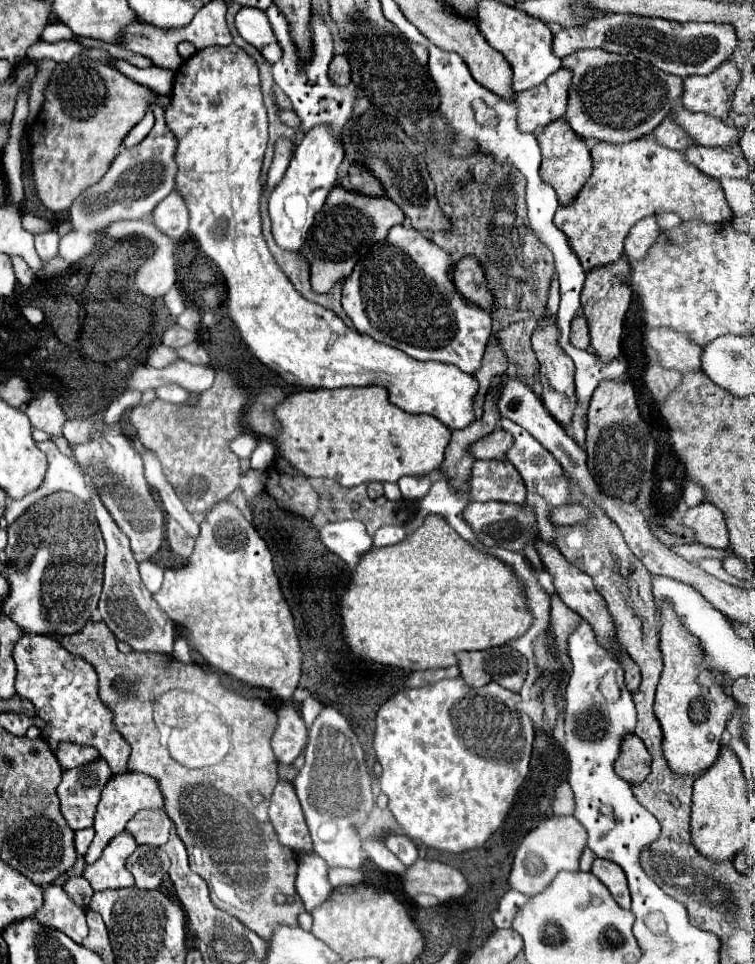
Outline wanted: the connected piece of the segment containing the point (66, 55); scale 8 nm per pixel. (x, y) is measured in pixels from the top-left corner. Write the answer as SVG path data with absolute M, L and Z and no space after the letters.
M63 39L63 41L55 41L55 43L45 43L45 41L37 41L35 45L31 45L27 49L27 55L35 61L35 59L53 59L53 61L69 61L77 55L81 55L85 47L77 41L77 39Z

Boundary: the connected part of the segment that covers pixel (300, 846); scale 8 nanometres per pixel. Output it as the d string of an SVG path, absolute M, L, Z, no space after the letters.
M289 781L277 783L269 805L269 817L281 845L293 849L295 853L313 853L313 843L305 823L305 815Z

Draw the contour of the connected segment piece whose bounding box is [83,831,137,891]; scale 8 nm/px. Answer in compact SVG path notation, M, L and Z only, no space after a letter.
M127 831L111 839L111 843L105 847L99 861L85 867L83 877L91 883L93 891L125 889L135 885L133 875L125 867L125 861L135 851L135 847L137 841L131 835L127 835Z

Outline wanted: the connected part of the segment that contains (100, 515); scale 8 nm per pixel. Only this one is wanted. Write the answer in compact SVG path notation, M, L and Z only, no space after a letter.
M93 493L93 507L95 515L105 539L107 555L105 555L105 583L103 593L99 601L99 611L103 615L103 621L111 629L111 633L125 641L133 651L141 653L173 653L173 641L175 641L175 625L173 621L157 607L151 593L145 589L139 577L139 563L133 557L133 551L129 547L129 539L125 539L125 533L117 527L117 523L111 519L109 511L105 511L101 499L97 493Z

